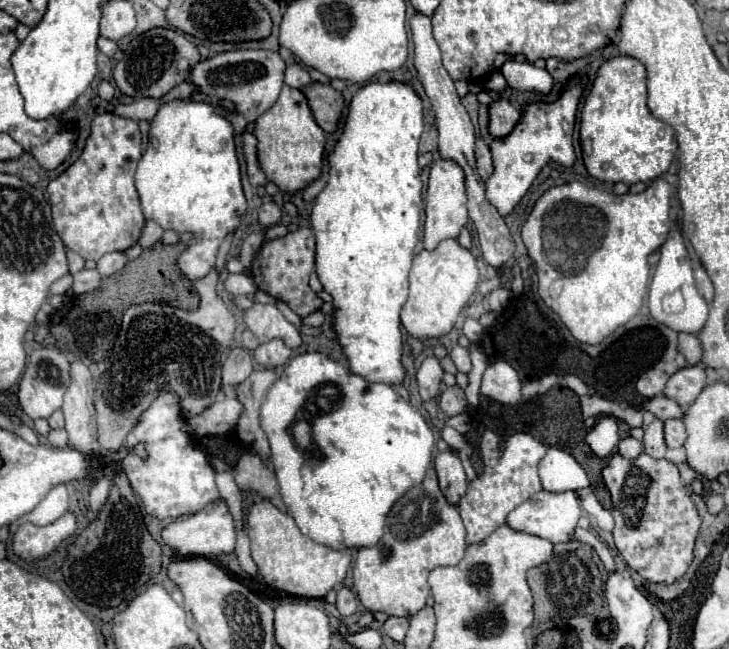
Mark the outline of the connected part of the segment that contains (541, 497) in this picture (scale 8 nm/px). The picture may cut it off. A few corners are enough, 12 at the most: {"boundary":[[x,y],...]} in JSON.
{"boundary":[[539,491],[507,525],[567,543],[581,517],[577,493]]}

